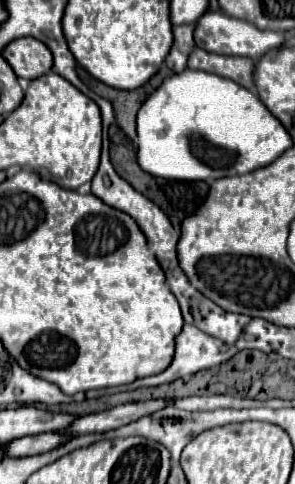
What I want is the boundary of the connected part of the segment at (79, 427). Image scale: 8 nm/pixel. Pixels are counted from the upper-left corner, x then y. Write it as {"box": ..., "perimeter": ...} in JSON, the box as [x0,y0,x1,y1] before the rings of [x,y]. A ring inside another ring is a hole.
{"box":[66,400,168,436],"perimeter":[[[144,400],[144,402],[130,402],[122,404],[98,414],[88,414],[78,418],[66,432],[70,436],[82,436],[82,434],[92,434],[92,432],[106,432],[114,430],[120,426],[126,426],[130,422],[136,422],[142,416],[150,416],[162,408],[168,406],[168,400]]]}

